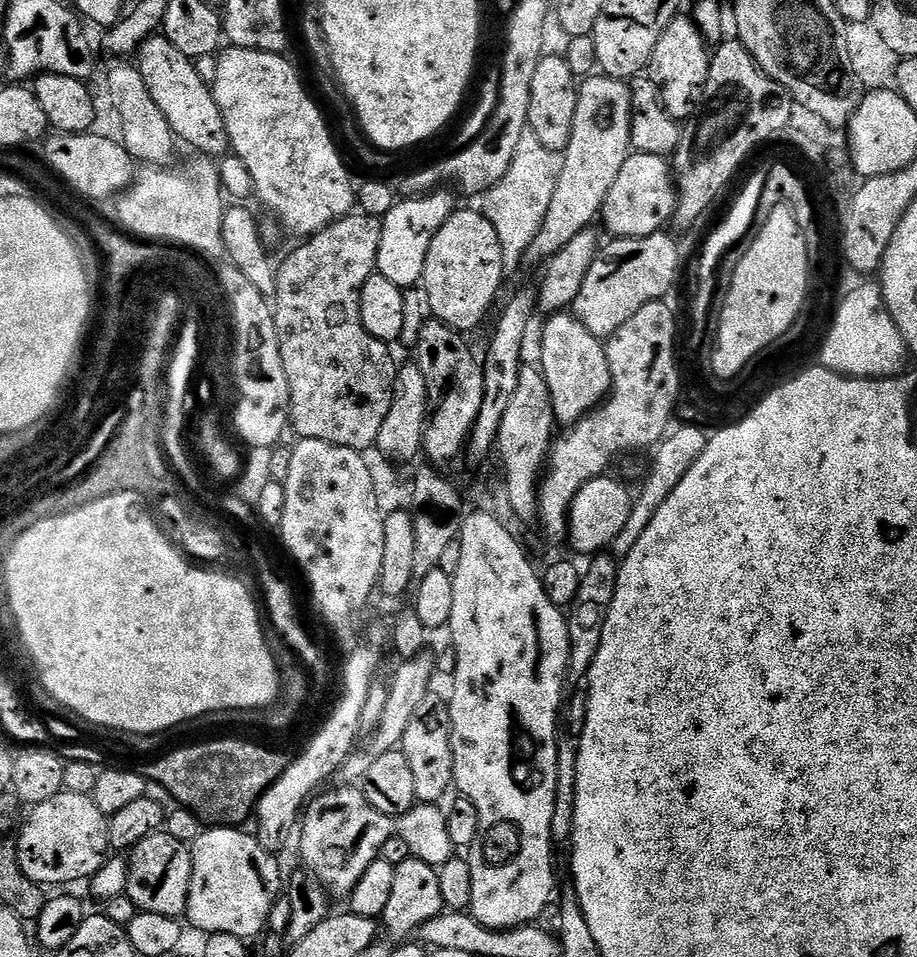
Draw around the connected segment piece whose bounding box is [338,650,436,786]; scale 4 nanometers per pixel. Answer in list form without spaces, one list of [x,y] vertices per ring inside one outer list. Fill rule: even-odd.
[[[425,650],[420,652],[414,658],[397,663],[396,673],[393,674],[392,680],[388,684],[388,697],[386,698],[386,710],[382,710],[382,722],[371,733],[368,745],[365,746],[364,752],[361,750],[353,751],[348,761],[340,767],[338,773],[339,779],[345,785],[356,786],[361,783],[366,774],[366,770],[370,770],[374,758],[378,758],[387,752],[395,752],[400,748],[402,738],[406,734],[406,725],[410,722],[410,718],[414,718],[418,706],[422,706],[422,702],[430,694],[428,688],[432,684],[432,675],[436,672],[436,664],[432,661],[431,651]]]

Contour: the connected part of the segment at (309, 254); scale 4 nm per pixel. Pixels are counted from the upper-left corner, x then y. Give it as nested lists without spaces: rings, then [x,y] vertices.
[[[356,210],[351,214],[336,220],[330,226],[326,226],[321,232],[315,232],[313,236],[307,237],[284,261],[278,264],[276,271],[276,295],[271,305],[274,325],[277,326],[277,338],[280,340],[281,358],[286,379],[290,390],[290,428],[301,440],[317,440],[318,442],[330,442],[334,446],[349,448],[355,452],[362,453],[368,447],[375,445],[382,429],[382,424],[390,412],[392,399],[395,392],[395,378],[398,364],[392,361],[393,349],[384,344],[378,338],[371,336],[362,326],[362,310],[360,309],[360,295],[362,286],[366,286],[366,278],[370,278],[376,272],[376,259],[378,258],[378,242],[382,242],[381,217],[365,216],[363,211]]]

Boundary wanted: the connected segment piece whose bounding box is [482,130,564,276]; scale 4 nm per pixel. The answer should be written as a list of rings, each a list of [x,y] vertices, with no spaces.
[[[527,130],[520,136],[513,162],[505,178],[483,197],[482,211],[497,231],[498,240],[502,245],[503,272],[506,276],[512,276],[520,264],[523,265],[529,246],[541,229],[546,211],[550,208],[563,165],[561,153],[547,150],[538,140],[538,136]]]

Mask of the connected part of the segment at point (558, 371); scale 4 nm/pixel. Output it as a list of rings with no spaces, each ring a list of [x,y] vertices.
[[[552,314],[540,332],[540,373],[550,386],[550,402],[557,425],[571,426],[607,400],[612,391],[612,375],[607,347],[601,337],[590,334],[572,314]]]

